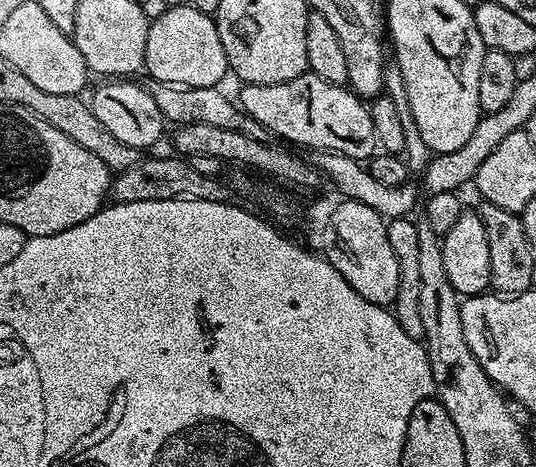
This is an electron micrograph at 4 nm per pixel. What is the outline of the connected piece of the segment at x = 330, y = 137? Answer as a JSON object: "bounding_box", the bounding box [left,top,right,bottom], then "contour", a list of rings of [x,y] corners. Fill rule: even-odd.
{"bounding_box":[236,72,375,160],"contour":[[[309,72],[296,76],[296,80],[284,80],[284,84],[246,84],[236,94],[236,101],[247,118],[256,120],[271,134],[276,134],[285,143],[308,146],[312,152],[331,150],[349,158],[366,160],[375,153],[374,129],[370,107],[346,86],[337,86]]]}

